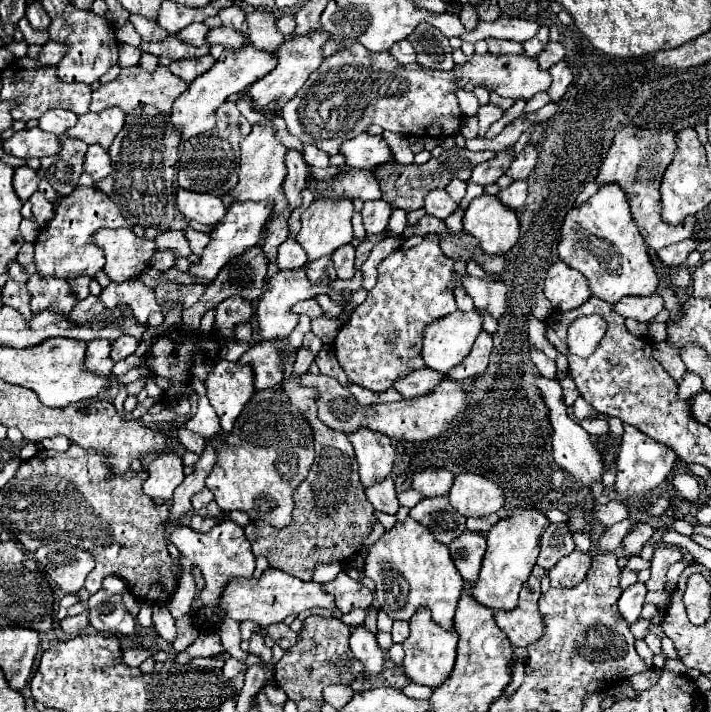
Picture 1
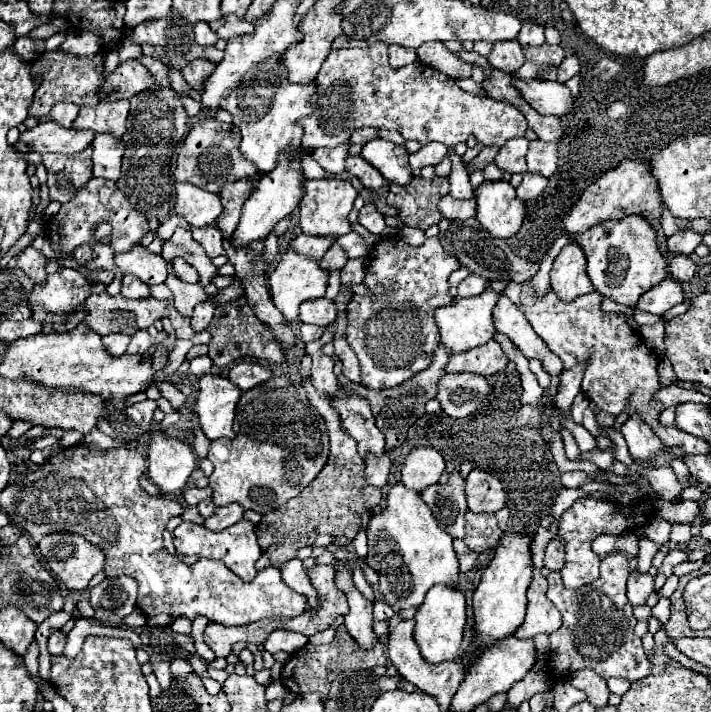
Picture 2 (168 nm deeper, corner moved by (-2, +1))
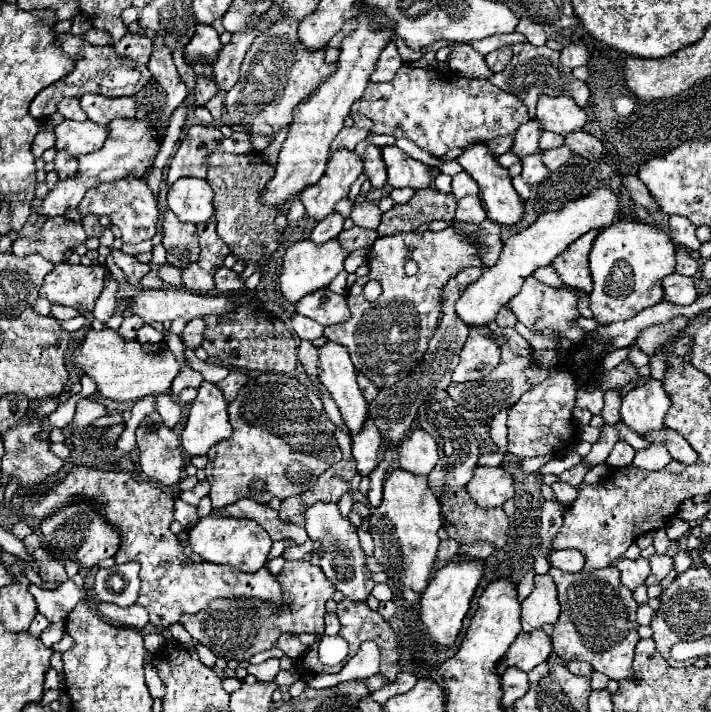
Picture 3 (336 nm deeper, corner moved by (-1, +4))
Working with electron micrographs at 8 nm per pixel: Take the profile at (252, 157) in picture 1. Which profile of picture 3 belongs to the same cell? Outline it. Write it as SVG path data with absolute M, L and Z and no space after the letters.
M279 22L261 32L239 72L237 84L225 94L225 114L227 120L239 120L241 126L257 136L267 136L275 140L277 132L281 132L291 122L291 114L299 102L303 102L331 72L335 72L335 64L325 64L325 50L311 52L303 48L297 36L295 22Z

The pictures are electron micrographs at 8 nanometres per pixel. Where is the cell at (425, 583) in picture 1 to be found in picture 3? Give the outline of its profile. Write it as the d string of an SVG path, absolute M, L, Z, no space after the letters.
M395 468L383 484L383 502L371 514L371 536L375 542L373 556L385 568L387 584L393 592L403 592L405 588L413 592L423 592L429 584L435 554L439 548L437 530L441 522L441 506L435 494L427 486L427 478L411 476Z

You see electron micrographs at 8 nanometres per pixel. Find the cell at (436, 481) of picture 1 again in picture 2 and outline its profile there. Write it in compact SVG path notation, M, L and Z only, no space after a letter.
M416 447L404 459L402 483L408 489L422 491L422 489L426 489L428 485L434 485L440 479L444 467L446 467L446 463L444 463L438 449Z

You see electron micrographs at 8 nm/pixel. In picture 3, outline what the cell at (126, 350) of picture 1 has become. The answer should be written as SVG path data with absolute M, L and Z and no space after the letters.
M145 324L141 330L139 330L139 334L137 334L137 342L141 342L141 344L145 344L145 342L149 342L149 344L155 344L155 342L161 342L163 340L163 332L157 332L153 326L149 326L149 324Z

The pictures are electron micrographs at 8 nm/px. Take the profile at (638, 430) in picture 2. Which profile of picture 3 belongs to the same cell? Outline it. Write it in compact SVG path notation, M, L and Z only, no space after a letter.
M653 380L625 394L621 404L621 420L639 436L647 436L647 432L663 428L663 418L669 408L671 400L661 380Z

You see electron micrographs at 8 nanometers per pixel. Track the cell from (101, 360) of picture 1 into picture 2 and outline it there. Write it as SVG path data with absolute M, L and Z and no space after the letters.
M114 333L114 335L106 335L104 337L104 345L108 347L108 351L112 355L122 355L126 353L126 347L130 343L130 335L124 335L124 333Z

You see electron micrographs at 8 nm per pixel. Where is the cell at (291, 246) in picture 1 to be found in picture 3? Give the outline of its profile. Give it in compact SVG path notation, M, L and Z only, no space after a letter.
M333 212L331 216L327 216L325 220L321 220L309 234L309 240L315 244L325 244L329 240L333 240L341 230L343 230L343 216Z

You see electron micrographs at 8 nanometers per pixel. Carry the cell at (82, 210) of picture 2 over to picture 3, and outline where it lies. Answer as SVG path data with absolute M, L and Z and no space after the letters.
M123 178L117 182L107 182L107 184L99 184L91 188L85 194L85 200L77 208L69 208L65 212L65 218L71 222L81 222L87 214L109 216L111 222L119 226L123 244L139 244L143 240L153 238L157 230L157 220L159 220L159 210L149 186L137 178Z

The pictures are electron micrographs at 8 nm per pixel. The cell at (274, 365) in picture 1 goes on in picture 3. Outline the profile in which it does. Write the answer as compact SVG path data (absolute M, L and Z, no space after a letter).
M231 370L229 376L219 382L219 388L225 392L227 402L233 402L235 396L239 394L239 390L241 390L247 382L249 382L249 376L247 376L247 374L243 374L243 372L239 372L239 370Z

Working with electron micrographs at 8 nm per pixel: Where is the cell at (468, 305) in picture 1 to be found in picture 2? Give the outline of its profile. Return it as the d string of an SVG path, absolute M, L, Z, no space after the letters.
M472 273L468 275L460 285L458 285L458 297L474 297L474 295L480 295L480 291L484 291L486 287L486 279Z

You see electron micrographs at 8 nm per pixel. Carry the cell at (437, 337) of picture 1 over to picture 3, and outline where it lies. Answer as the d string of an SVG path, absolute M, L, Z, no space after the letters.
M595 188L579 200L571 200L557 212L541 214L527 230L505 240L499 262L491 268L485 268L481 278L469 284L459 296L455 304L455 312L459 320L463 320L469 328L487 326L497 316L497 312L521 290L523 280L529 274L533 274L535 268L549 266L573 240L587 234L589 230L601 230L609 226L619 214L619 200L621 200L619 194L611 192L609 188Z

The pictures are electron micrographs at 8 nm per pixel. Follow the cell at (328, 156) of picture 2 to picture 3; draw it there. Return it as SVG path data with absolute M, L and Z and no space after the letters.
M351 126L351 128L343 128L343 130L337 134L337 138L333 140L329 156L331 156L333 152L341 150L341 148L353 150L353 148L355 148L355 146L357 146L361 140L365 140L365 138L367 138L367 134L369 134L369 132L365 132L365 130L359 130L357 126Z

